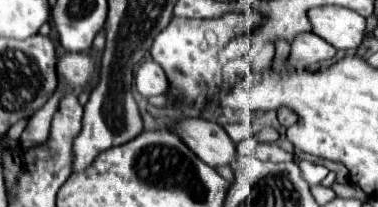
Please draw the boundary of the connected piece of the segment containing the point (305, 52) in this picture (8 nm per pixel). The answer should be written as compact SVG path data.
M313 32L297 34L291 42L289 60L295 66L319 66L335 56L335 48Z

